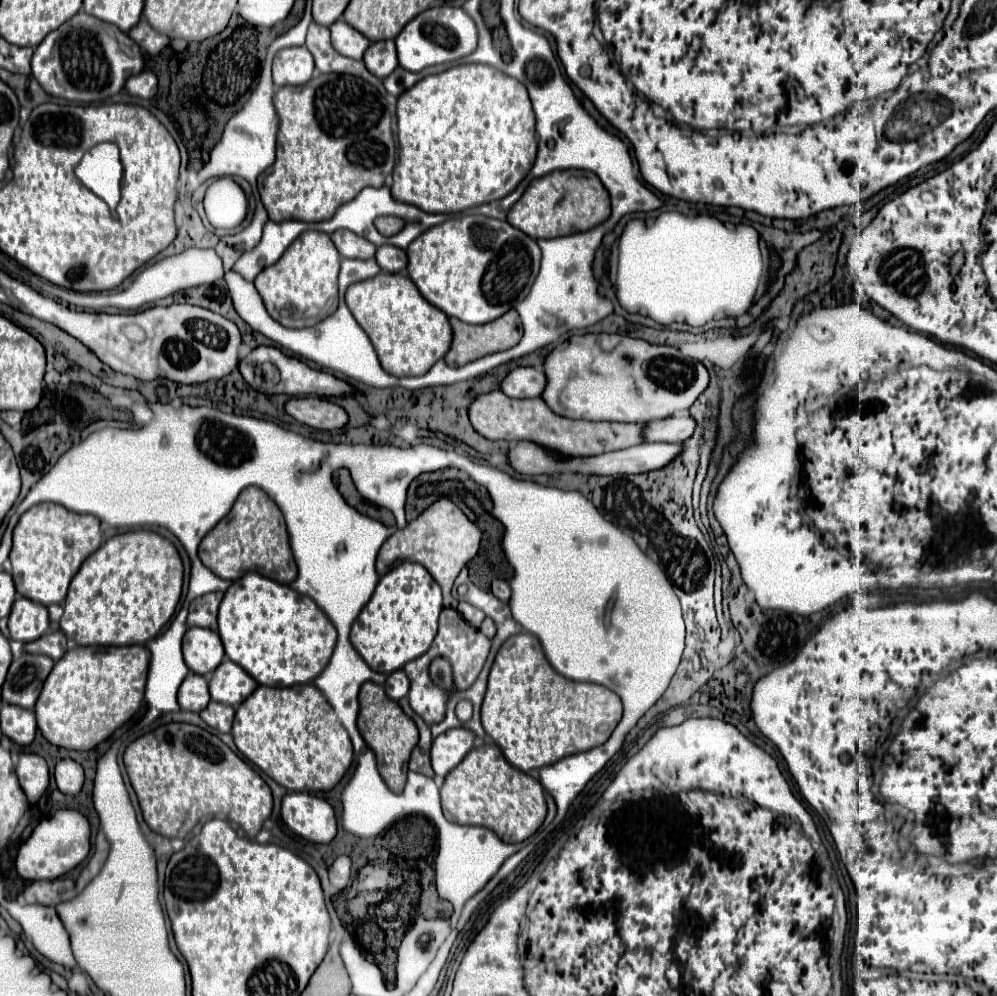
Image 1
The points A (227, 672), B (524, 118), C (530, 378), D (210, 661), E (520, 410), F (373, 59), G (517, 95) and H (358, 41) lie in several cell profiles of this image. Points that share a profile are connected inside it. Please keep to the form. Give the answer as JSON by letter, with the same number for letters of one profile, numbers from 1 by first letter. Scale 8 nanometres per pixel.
{"A":1,"B":2,"C":3,"D":4,"E":5,"F":6,"G":2,"H":7}

